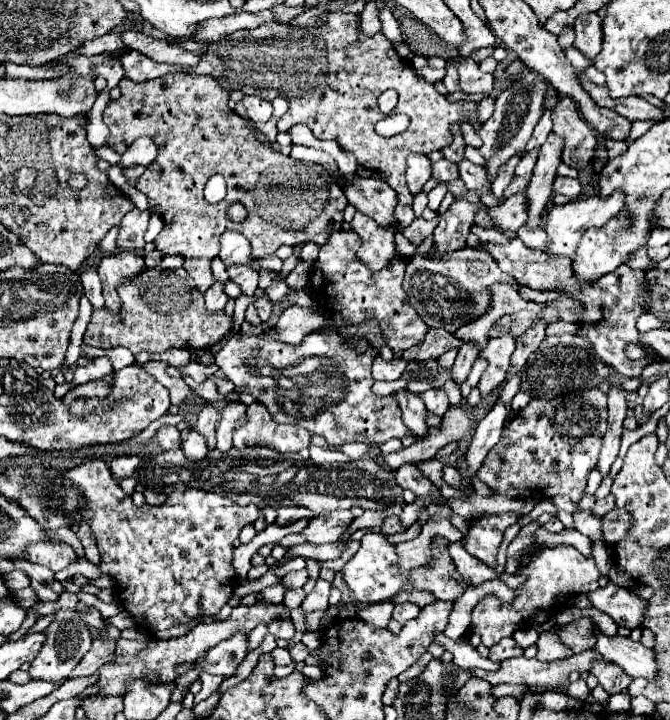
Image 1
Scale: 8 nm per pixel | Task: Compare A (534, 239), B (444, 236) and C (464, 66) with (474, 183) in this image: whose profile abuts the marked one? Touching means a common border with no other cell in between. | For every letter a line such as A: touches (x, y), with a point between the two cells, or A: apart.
A: apart
B: touches (478, 194)
C: apart

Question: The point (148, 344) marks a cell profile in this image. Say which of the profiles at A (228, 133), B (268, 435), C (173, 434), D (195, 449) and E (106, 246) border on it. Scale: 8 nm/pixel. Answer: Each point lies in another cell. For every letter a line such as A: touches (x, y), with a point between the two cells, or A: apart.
A: touches (193, 280)
B: apart
C: apart
D: apart
E: apart

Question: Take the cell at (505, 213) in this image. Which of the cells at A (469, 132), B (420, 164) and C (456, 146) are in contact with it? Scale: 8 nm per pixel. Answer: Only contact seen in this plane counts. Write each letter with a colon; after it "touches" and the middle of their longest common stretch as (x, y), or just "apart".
A: apart
B: apart
C: apart

